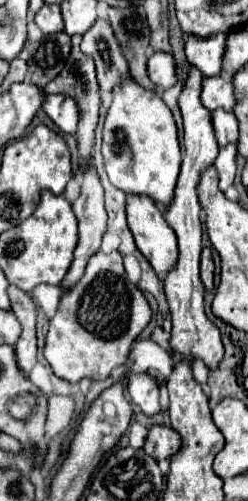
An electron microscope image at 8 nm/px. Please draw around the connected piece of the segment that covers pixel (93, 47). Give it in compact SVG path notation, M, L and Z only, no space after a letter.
M98 19L94 27L84 33L80 49L86 51L96 63L102 107L108 109L114 87L118 87L118 83L122 83L122 79L130 75L128 63L112 33L112 27L106 21Z

